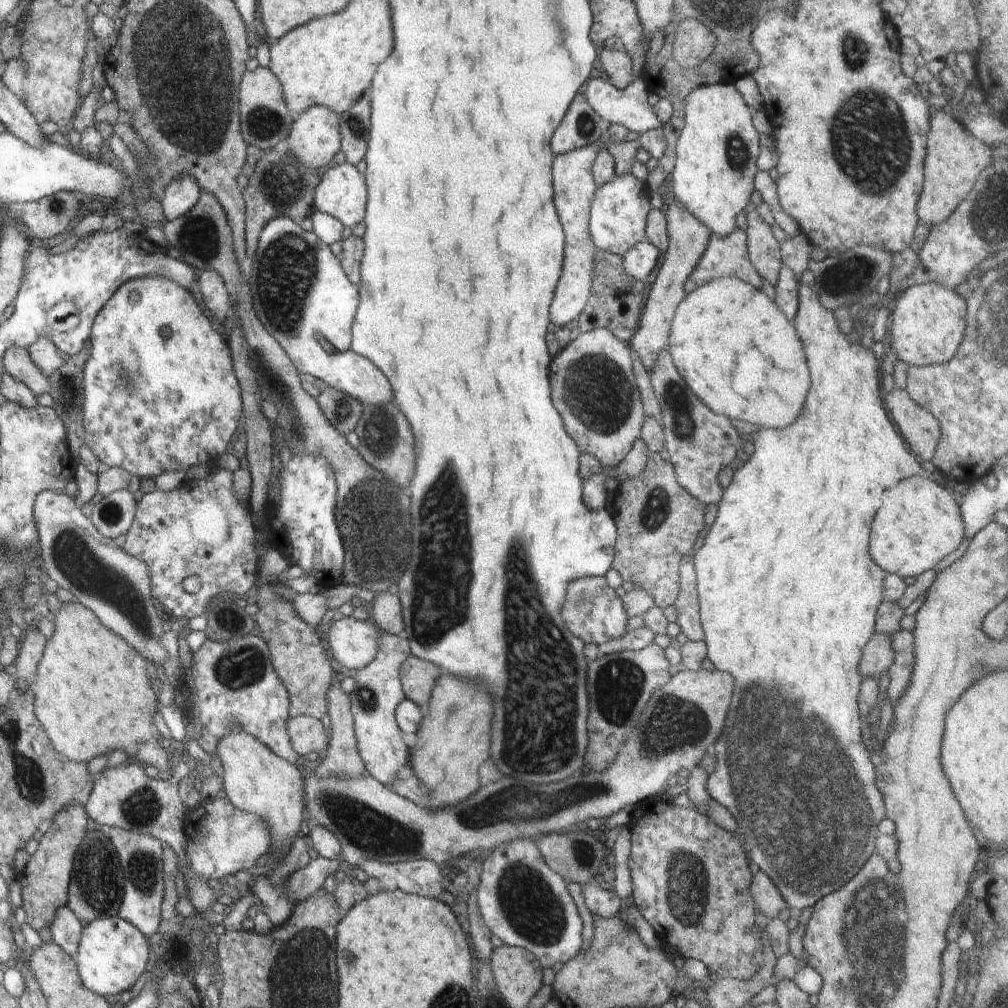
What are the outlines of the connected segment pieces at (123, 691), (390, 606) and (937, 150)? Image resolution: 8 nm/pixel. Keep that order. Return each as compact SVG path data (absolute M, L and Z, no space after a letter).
M74 600L63 604L51 613L55 624L52 637L46 641L44 654L38 663L32 689L36 693L36 715L49 734L54 750L74 762L89 762L94 756L106 756L114 750L122 750L129 760L142 766L155 766L163 776L169 776L171 751L160 746L160 731L154 724L154 714L160 707L154 680L150 680L150 660L133 647L123 636L110 629L96 615Z
M390 592L375 594L370 615L371 620L388 634L402 634L405 630L401 602Z
M937 109L930 118L924 180L917 202L919 222L927 227L940 226L956 210L958 204L971 195L980 172L991 163L992 146L970 134L950 111Z

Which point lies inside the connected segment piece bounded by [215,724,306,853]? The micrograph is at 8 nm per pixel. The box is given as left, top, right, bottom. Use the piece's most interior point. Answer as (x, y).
(256, 780)

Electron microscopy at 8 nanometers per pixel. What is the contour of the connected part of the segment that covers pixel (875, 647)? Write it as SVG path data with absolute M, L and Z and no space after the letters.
M873 633L866 646L862 648L862 656L858 668L861 680L866 676L879 679L894 664L894 650L892 650L889 634Z

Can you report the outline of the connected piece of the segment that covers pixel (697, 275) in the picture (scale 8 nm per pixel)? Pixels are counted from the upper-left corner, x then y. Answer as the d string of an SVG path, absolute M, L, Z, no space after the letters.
M736 227L734 232L724 237L714 234L710 235L706 250L704 250L704 254L700 257L689 279L685 282L684 290L686 294L690 294L690 292L696 290L699 286L718 277L736 277L737 279L745 280L754 288L761 288L762 277L756 272L756 268L752 266L749 258L747 234L745 230Z

